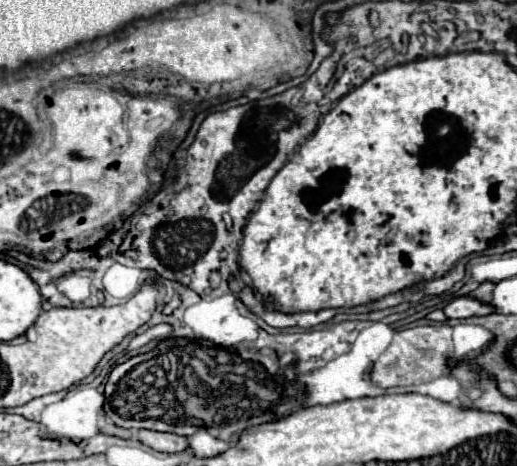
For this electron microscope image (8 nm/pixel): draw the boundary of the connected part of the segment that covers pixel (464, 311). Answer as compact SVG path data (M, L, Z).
M458 297L454 301L450 301L444 309L444 315L448 319L466 319L466 317L474 317L474 315L488 315L492 311L486 311L486 305L476 301L476 299L470 299L470 297Z

